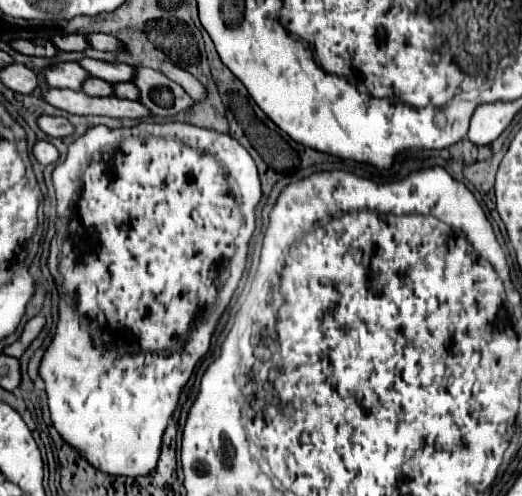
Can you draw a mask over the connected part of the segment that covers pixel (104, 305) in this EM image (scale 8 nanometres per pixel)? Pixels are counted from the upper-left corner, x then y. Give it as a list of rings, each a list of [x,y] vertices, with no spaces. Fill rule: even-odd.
[[[143,122],[134,127],[115,128],[115,130],[109,130],[103,125],[89,128],[83,136],[79,136],[73,144],[69,144],[67,158],[63,164],[55,166],[52,181],[57,192],[55,228],[57,228],[57,238],[61,242],[61,250],[56,247],[57,245],[53,245],[54,250],[59,250],[59,259],[54,251],[54,269],[50,266],[50,272],[56,284],[63,282],[61,292],[65,295],[59,301],[59,320],[55,336],[39,362],[39,376],[45,382],[51,422],[59,432],[59,436],[63,438],[63,442],[69,444],[81,458],[85,458],[99,472],[109,476],[127,476],[127,478],[149,476],[159,464],[163,434],[177,410],[179,396],[185,384],[189,382],[197,362],[209,352],[211,336],[247,270],[249,242],[255,232],[255,208],[262,197],[259,172],[249,152],[233,136],[225,132],[181,122],[155,125]],[[83,158],[89,160],[87,166],[81,164]]]

